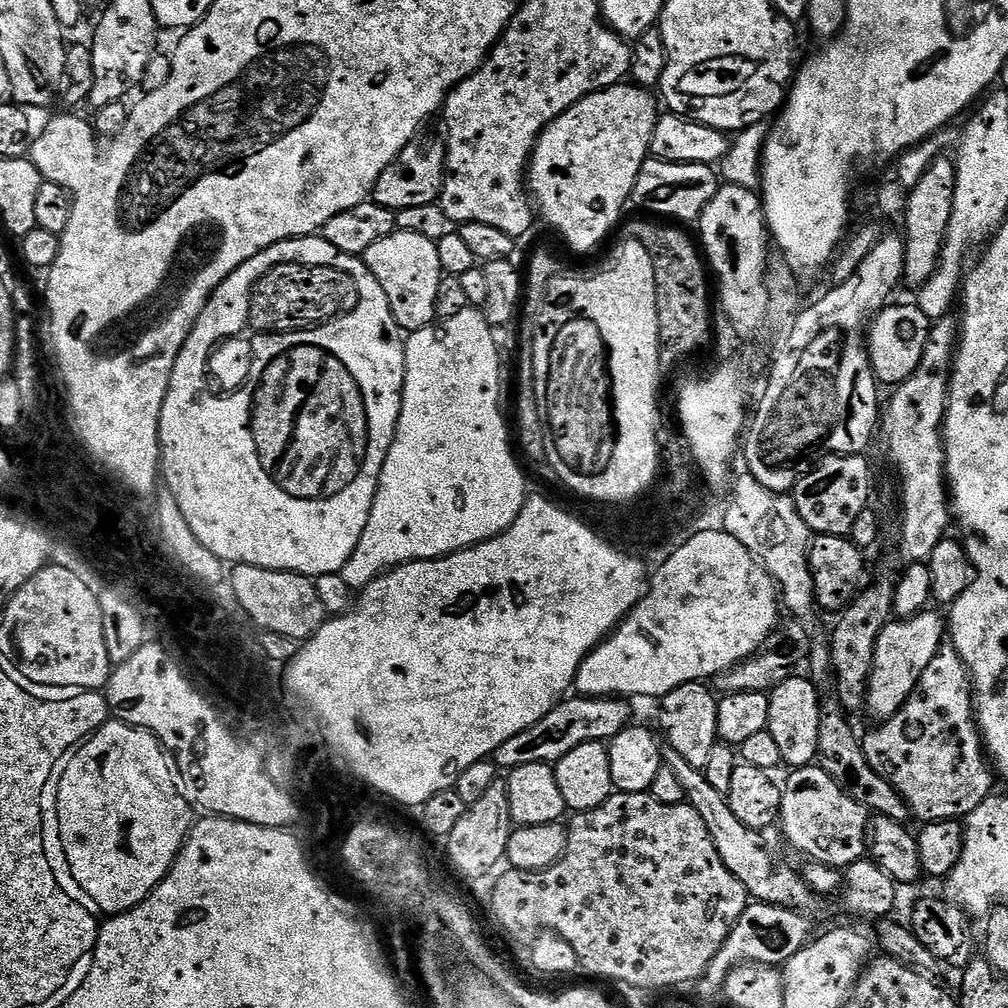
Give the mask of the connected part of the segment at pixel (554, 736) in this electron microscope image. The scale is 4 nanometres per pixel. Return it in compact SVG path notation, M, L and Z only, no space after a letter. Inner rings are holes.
M573 695L555 704L534 726L522 730L522 734L514 734L507 742L502 742L494 754L494 761L500 770L511 770L518 766L530 766L530 762L555 766L559 760L566 758L574 746L582 746L586 742L603 744L619 734L621 730L633 723L632 708L627 699L614 696L582 696Z

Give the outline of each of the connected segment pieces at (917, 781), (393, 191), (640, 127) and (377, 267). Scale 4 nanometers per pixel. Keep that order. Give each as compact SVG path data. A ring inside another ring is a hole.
M950 642L941 644L938 654L934 654L934 662L922 670L922 678L918 678L918 686L914 686L914 694L910 694L902 710L876 726L868 737L865 735L862 743L870 766L896 787L900 797L907 802L909 813L917 816L920 822L967 818L982 806L987 796L993 795L994 768L976 724L972 678Z
M417 134L397 156L396 161L378 178L378 182L372 187L371 199L378 206L389 208L398 213L410 206L426 206L435 204L440 199L444 190L444 167L448 157L448 145L443 139L436 136L424 136Z
M621 82L582 98L554 122L550 122L532 151L526 169L526 188L538 209L538 216L576 252L592 252L612 232L620 220L624 203L629 203L632 188L644 161L649 159L652 135L658 119L658 100L647 88L635 82Z
M397 230L374 242L362 259L370 274L378 278L378 286L382 286L382 294L386 294L386 302L390 302L394 322L398 322L400 329L411 334L436 320L434 301L438 299L438 282L445 275L438 262L436 241Z

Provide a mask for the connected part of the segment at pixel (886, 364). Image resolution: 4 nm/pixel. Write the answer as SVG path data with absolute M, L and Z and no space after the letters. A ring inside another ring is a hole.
M889 303L877 316L873 316L866 329L868 345L868 361L872 364L872 372L881 385L895 386L906 382L914 370L920 368L922 354L926 350L926 342L930 338L930 330L934 323L926 314L922 314L919 303Z

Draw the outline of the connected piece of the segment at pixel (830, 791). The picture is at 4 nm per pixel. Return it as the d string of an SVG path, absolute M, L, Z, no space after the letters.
M818 766L794 768L782 780L782 806L778 828L784 831L788 844L797 848L809 861L846 870L855 860L865 859L870 813L850 794L846 794Z

